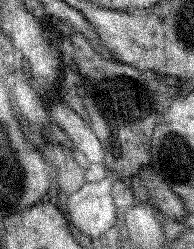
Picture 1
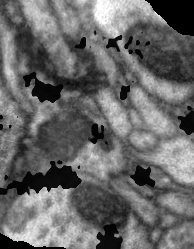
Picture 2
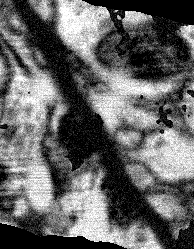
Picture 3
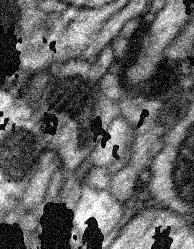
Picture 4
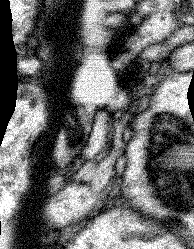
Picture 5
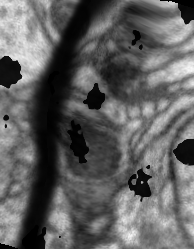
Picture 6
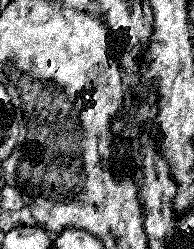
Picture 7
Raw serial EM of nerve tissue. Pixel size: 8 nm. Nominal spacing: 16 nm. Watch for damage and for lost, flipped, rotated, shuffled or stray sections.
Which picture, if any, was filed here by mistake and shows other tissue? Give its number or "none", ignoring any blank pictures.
7

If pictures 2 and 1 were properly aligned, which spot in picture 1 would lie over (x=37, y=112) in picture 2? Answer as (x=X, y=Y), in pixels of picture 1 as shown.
(x=107, y=63)

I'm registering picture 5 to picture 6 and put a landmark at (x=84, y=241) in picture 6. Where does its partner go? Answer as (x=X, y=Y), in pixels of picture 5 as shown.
(x=37, y=79)

